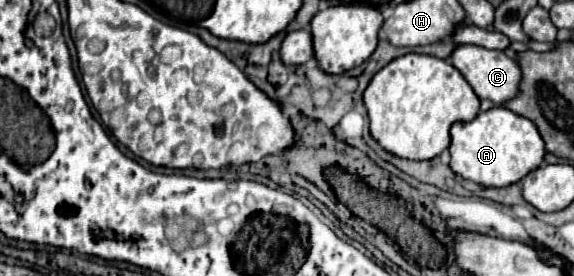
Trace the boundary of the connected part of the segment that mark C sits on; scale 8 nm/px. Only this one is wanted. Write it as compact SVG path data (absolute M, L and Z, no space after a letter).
M461 45L453 51L449 61L469 81L469 85L473 87L473 91L477 93L479 99L489 99L495 105L501 105L501 103L513 99L519 93L521 69L519 69L517 61L509 59L503 51L491 51L491 49L485 49L485 47L479 47L479 45Z

